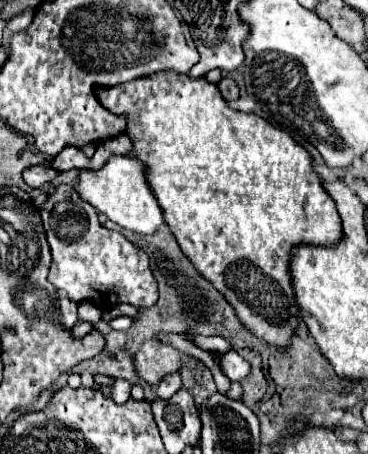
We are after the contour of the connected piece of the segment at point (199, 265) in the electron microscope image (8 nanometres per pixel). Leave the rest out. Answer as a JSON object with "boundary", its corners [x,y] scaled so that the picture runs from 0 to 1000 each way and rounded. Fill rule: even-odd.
{"boundary":[[[421,161],[416,170],[367,174],[367,178],[318,187],[318,192],[264,196],[264,214],[296,244],[307,244],[318,253],[334,249],[334,253],[351,258],[351,271],[345,271],[340,289],[356,302],[361,319],[367,319],[361,333],[367,333],[372,350],[383,350],[405,368],[405,407],[421,421],[421,434],[427,434],[427,443],[432,443],[432,452],[448,469],[448,491],[465,500],[476,526],[486,531],[492,553],[519,570],[530,593],[617,659],[617,667],[639,681],[649,707],[666,716],[671,729],[682,729],[709,751],[774,773],[791,760],[796,738],[802,738],[807,720],[823,707],[818,685],[802,667],[796,610],[791,610],[791,593],[785,593],[796,548],[807,540],[883,540],[883,544],[894,540],[899,544],[899,540],[916,540],[932,526],[932,500],[927,500],[921,469],[910,460],[910,443],[883,421],[878,403],[867,399],[867,385],[851,372],[851,346],[813,315],[802,315],[774,289],[747,284],[736,271],[726,271],[704,253],[633,244],[617,231],[617,222],[595,209],[590,187],[579,187],[557,174],[524,174],[514,165],[481,165],[481,161]]]}

